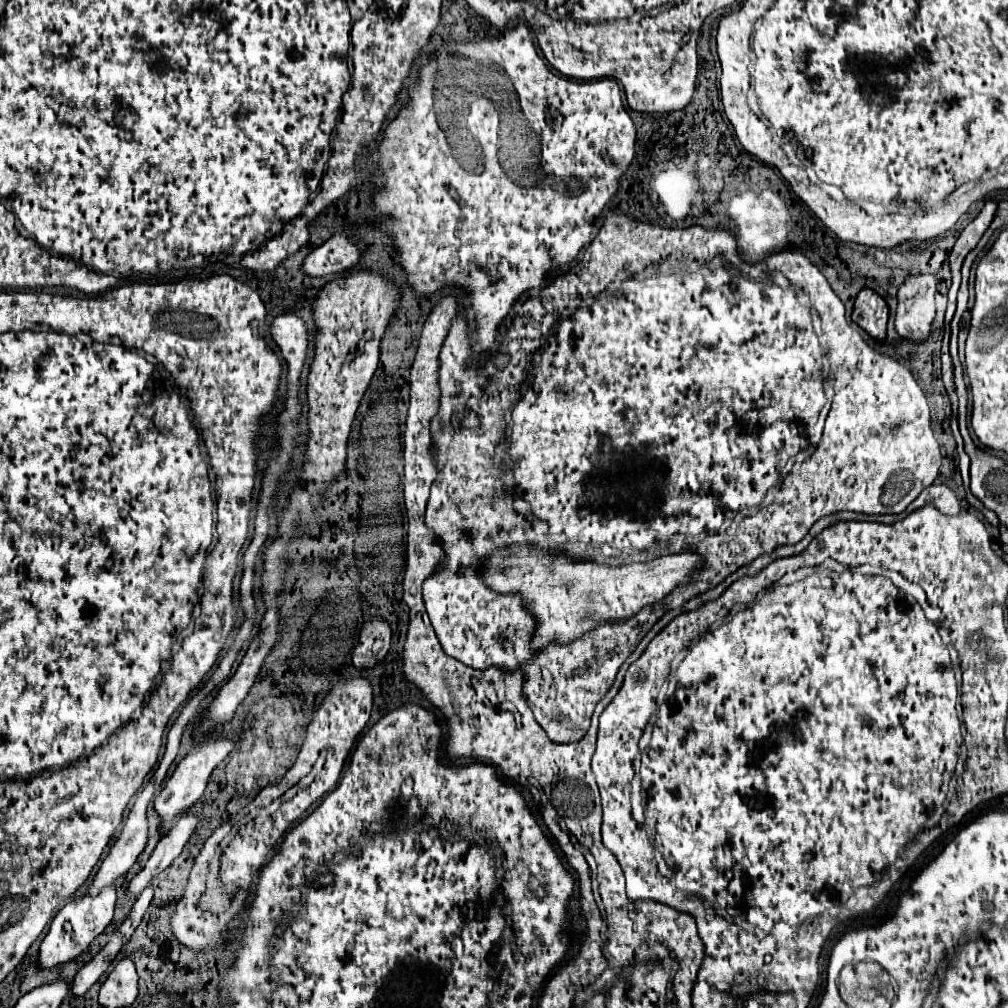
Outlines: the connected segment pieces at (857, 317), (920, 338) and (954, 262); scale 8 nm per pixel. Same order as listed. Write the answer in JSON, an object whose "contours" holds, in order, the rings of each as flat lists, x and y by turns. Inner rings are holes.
{"contours":[[[862,289,854,303,852,321,862,327,870,337,878,343,886,339,886,323,888,323,888,305,886,301,870,289]],[[918,275,908,277,898,289,898,309,896,309,896,333,902,339,924,343,932,333,934,321,934,293,936,277]],[[986,201,984,209,980,211,980,215,964,227,964,231,960,233,952,253,950,253,950,267,952,269,960,269,964,257,978,245,980,237,986,233,986,229,990,227,992,219,994,219,994,213,996,213,996,203,994,201]]]}

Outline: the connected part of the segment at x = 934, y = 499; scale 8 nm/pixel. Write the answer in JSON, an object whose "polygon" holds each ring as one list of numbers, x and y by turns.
{"polygon":[[930,485,920,493,920,497,906,509,906,513,912,513,924,505,934,505,938,511,946,515,958,515,960,513,960,502,956,493,948,489,946,485]]}

